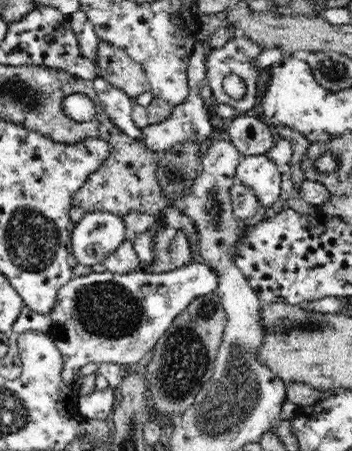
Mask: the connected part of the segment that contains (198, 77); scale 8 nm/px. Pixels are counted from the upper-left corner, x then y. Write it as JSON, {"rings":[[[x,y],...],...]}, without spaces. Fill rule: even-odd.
{"rings":[[[199,41],[194,44],[194,52],[190,55],[189,63],[187,66],[187,79],[189,82],[189,95],[186,100],[180,104],[180,106],[173,107],[172,114],[168,116],[166,120],[159,122],[158,124],[150,124],[146,128],[142,128],[143,138],[140,140],[144,144],[144,147],[158,155],[164,156],[166,152],[172,146],[178,144],[178,142],[186,142],[190,140],[196,144],[200,144],[203,141],[210,141],[213,139],[215,133],[212,125],[210,125],[210,119],[208,119],[208,111],[206,111],[206,105],[204,105],[204,99],[200,95],[200,86],[208,81],[206,78],[206,63],[204,50],[210,48],[204,48]]]}

